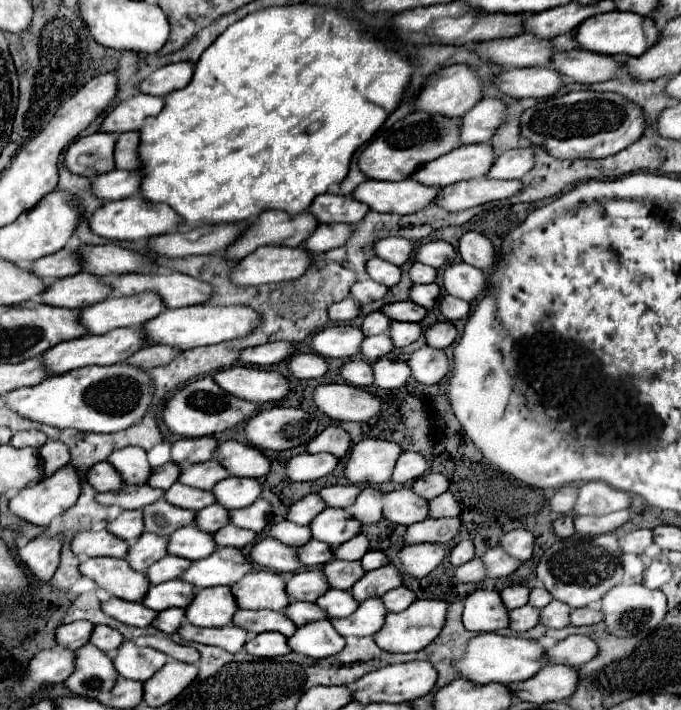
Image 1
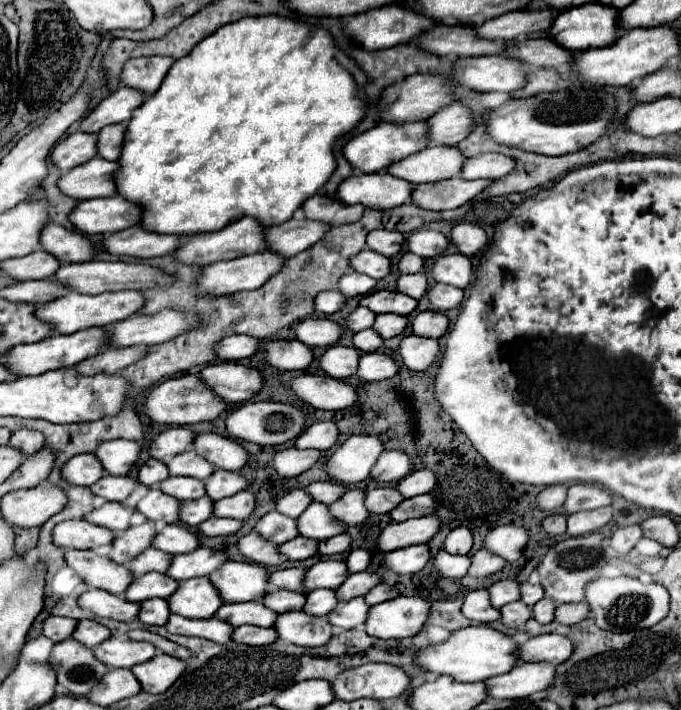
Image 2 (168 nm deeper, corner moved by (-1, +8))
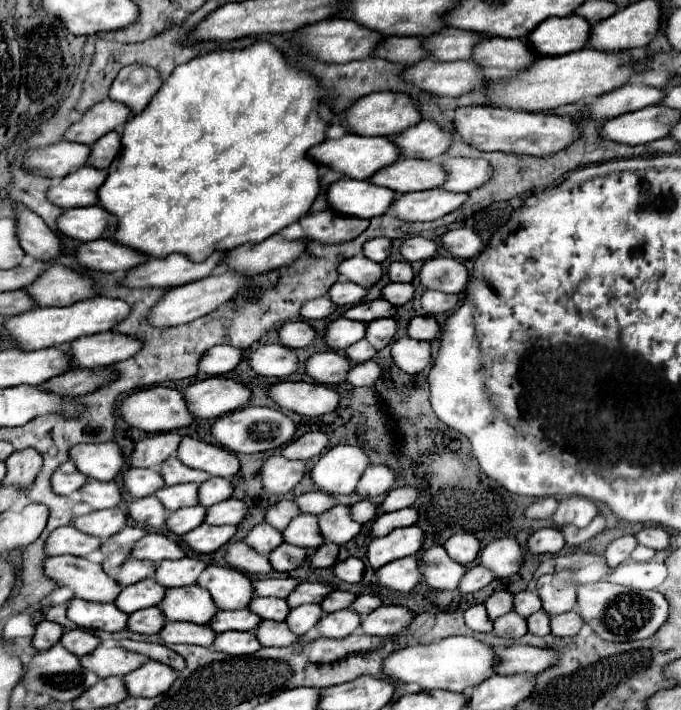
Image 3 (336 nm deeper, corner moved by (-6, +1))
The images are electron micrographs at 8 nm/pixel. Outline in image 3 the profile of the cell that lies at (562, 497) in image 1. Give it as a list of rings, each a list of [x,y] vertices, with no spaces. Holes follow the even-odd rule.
[[[546,497],[546,499],[540,499],[536,501],[534,505],[530,505],[526,509],[526,517],[532,517],[532,519],[550,519],[554,515],[554,511],[558,509],[558,499],[556,497]]]

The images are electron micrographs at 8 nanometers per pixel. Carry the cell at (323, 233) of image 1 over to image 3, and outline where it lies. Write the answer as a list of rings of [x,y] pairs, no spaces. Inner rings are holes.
[[[272,235],[260,243],[244,243],[226,255],[224,265],[240,273],[258,275],[270,269],[280,269],[292,265],[304,255],[308,239],[286,239],[282,235]]]

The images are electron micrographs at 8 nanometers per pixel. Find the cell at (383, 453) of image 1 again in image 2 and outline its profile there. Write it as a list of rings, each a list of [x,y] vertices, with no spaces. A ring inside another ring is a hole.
[[[367,434],[349,436],[327,458],[325,472],[331,480],[343,486],[363,482],[369,476],[381,452],[383,452],[383,444],[379,438]]]

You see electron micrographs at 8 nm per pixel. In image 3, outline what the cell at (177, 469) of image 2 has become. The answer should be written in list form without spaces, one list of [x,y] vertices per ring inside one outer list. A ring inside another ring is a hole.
[[[168,457],[168,461],[164,461],[160,465],[160,473],[164,475],[166,485],[178,485],[178,483],[202,483],[206,481],[210,475],[198,469],[188,469],[184,463],[178,461],[178,457]]]

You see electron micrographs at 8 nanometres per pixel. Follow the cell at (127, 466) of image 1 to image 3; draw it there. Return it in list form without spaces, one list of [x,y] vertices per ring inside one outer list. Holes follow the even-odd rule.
[[[118,443],[78,445],[72,447],[70,459],[84,475],[96,481],[114,481],[126,463],[126,455]]]

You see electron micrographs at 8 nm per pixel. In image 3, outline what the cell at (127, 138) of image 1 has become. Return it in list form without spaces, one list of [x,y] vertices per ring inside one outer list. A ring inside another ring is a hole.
[[[118,131],[106,133],[104,137],[100,137],[100,141],[94,143],[90,165],[96,169],[108,169],[112,165],[112,161],[116,159],[116,155],[120,153],[120,149],[122,149],[120,133]]]

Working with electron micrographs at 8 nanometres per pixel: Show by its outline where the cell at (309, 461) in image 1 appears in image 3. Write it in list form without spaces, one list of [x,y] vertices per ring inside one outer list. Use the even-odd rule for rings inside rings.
[[[272,455],[262,465],[262,485],[266,491],[282,495],[294,489],[306,473],[306,461],[290,461],[282,455]]]

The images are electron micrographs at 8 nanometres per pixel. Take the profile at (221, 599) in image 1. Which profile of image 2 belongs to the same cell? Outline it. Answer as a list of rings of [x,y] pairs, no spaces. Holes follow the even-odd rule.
[[[191,578],[179,584],[175,594],[169,596],[167,604],[173,614],[185,618],[211,618],[223,600],[207,578]]]

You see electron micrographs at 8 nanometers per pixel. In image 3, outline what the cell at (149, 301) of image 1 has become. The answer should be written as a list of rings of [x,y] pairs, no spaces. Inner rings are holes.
[[[94,297],[86,301],[78,301],[70,307],[38,307],[30,309],[28,313],[10,317],[6,321],[6,329],[12,333],[16,345],[20,349],[44,349],[44,347],[58,347],[62,343],[72,343],[84,335],[96,335],[102,331],[112,331],[124,317],[128,317],[130,305],[122,299],[110,297]],[[52,339],[52,343],[50,343]]]

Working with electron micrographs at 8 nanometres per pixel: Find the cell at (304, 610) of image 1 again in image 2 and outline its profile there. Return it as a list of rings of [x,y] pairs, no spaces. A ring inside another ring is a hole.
[[[269,590],[269,594],[265,594],[265,598],[261,600],[267,608],[275,610],[275,608],[293,608],[293,610],[303,610],[305,604],[305,596],[303,594],[295,594],[291,590]]]

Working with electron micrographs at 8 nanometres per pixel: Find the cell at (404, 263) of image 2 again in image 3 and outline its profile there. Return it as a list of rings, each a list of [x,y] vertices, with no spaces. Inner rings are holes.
[[[398,261],[398,263],[392,263],[388,267],[388,277],[392,281],[400,281],[400,283],[412,283],[414,279],[414,271],[412,271],[412,265],[408,261]]]

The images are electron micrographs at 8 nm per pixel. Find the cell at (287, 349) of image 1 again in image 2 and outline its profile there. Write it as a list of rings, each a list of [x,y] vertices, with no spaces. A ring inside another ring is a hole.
[[[227,336],[227,338],[223,338],[223,342],[215,344],[215,356],[221,362],[249,358],[257,350],[257,344],[259,344],[259,340],[251,338],[251,336]]]

